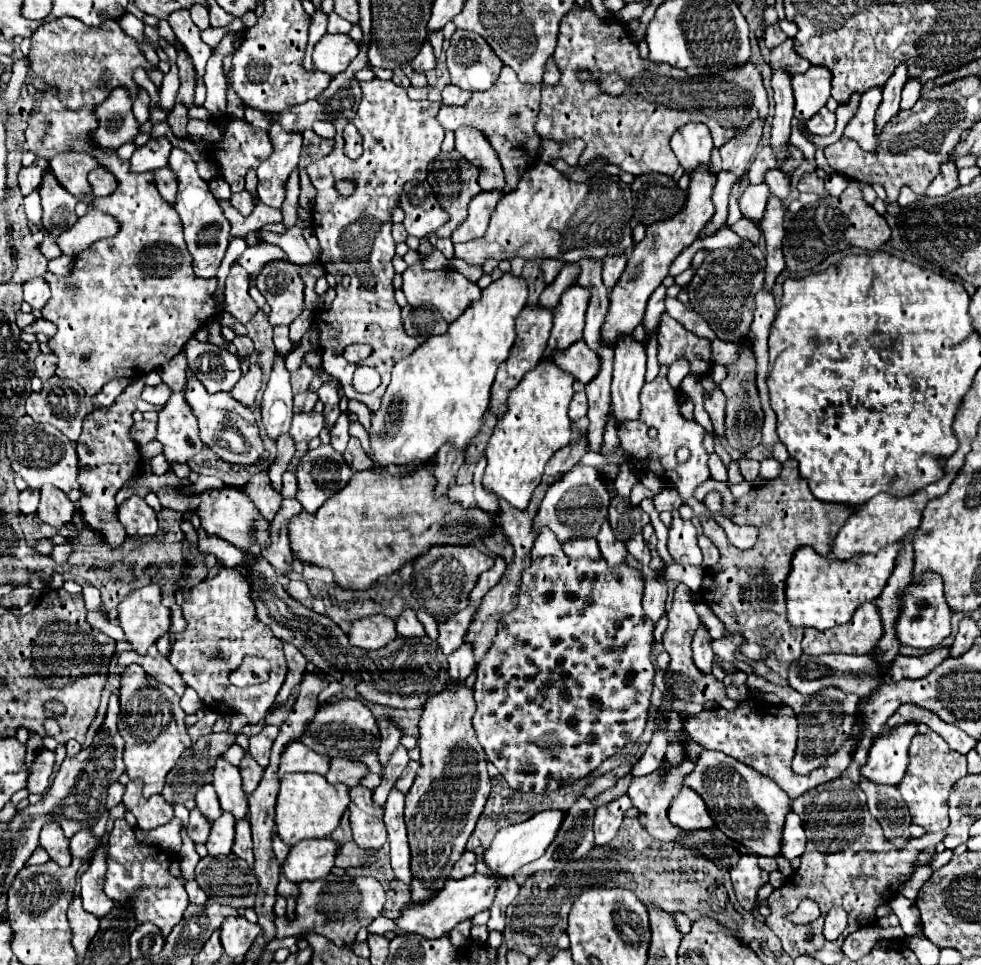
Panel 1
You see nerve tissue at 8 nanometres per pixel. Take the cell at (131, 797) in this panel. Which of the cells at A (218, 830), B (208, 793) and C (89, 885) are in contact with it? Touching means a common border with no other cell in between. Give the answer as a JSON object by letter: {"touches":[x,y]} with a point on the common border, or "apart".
{"A":"apart","B":"apart","C":"apart"}

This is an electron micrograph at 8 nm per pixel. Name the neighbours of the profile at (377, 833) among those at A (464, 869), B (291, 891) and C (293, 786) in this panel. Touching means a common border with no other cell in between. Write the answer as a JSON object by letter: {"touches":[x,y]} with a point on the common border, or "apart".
{"A":"apart","B":"apart","C":{"touches":[349,798]}}

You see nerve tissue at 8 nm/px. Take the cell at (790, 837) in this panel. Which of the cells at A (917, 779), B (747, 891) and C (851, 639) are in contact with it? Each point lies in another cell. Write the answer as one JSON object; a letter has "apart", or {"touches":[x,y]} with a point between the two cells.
{"A":"apart","B":"apart","C":"apart"}

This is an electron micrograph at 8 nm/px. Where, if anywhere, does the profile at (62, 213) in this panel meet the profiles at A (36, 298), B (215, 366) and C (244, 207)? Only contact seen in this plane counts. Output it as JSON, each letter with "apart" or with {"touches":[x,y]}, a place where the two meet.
{"A":"apart","B":"apart","C":"apart"}

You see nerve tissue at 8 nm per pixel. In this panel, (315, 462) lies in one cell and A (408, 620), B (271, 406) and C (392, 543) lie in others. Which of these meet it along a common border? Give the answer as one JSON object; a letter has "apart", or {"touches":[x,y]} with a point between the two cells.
{"A":"apart","B":"apart","C":{"touches":[329,498]}}

